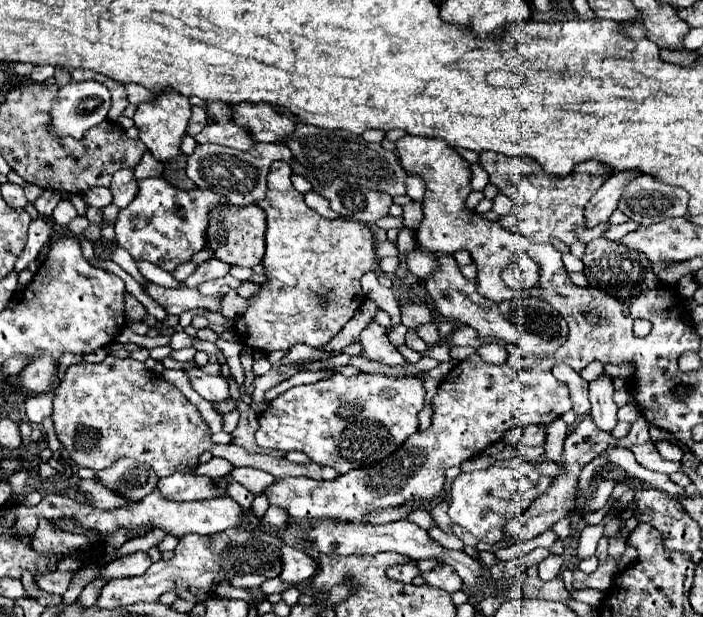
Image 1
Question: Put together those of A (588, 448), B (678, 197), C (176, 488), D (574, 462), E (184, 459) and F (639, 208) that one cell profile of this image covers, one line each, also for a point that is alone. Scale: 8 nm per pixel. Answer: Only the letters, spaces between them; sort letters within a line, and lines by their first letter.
A D
B F
C
E

